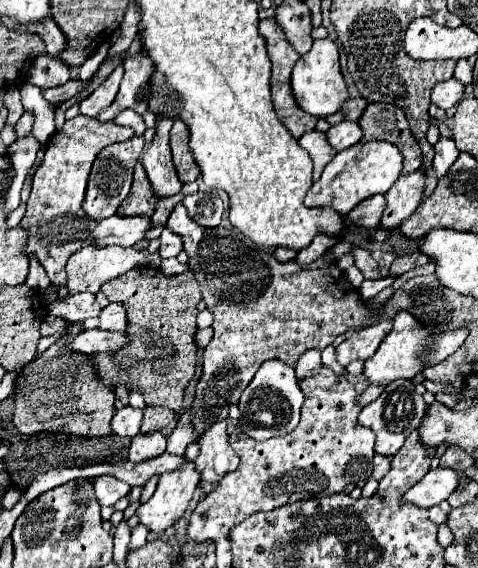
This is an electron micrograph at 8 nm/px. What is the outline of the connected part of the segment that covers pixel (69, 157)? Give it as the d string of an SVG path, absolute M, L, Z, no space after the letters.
M78 115L68 119L64 127L50 137L46 143L46 157L42 167L34 175L32 195L26 207L26 215L22 219L22 227L30 233L30 243L26 247L28 257L36 257L54 285L66 285L66 261L70 255L86 245L98 247L132 247L144 239L146 231L152 227L150 217L108 217L101 222L88 219L82 211L82 201L86 193L88 175L96 155L106 147L120 141L132 139L136 133L130 127L120 127L114 121L100 123L92 117Z

